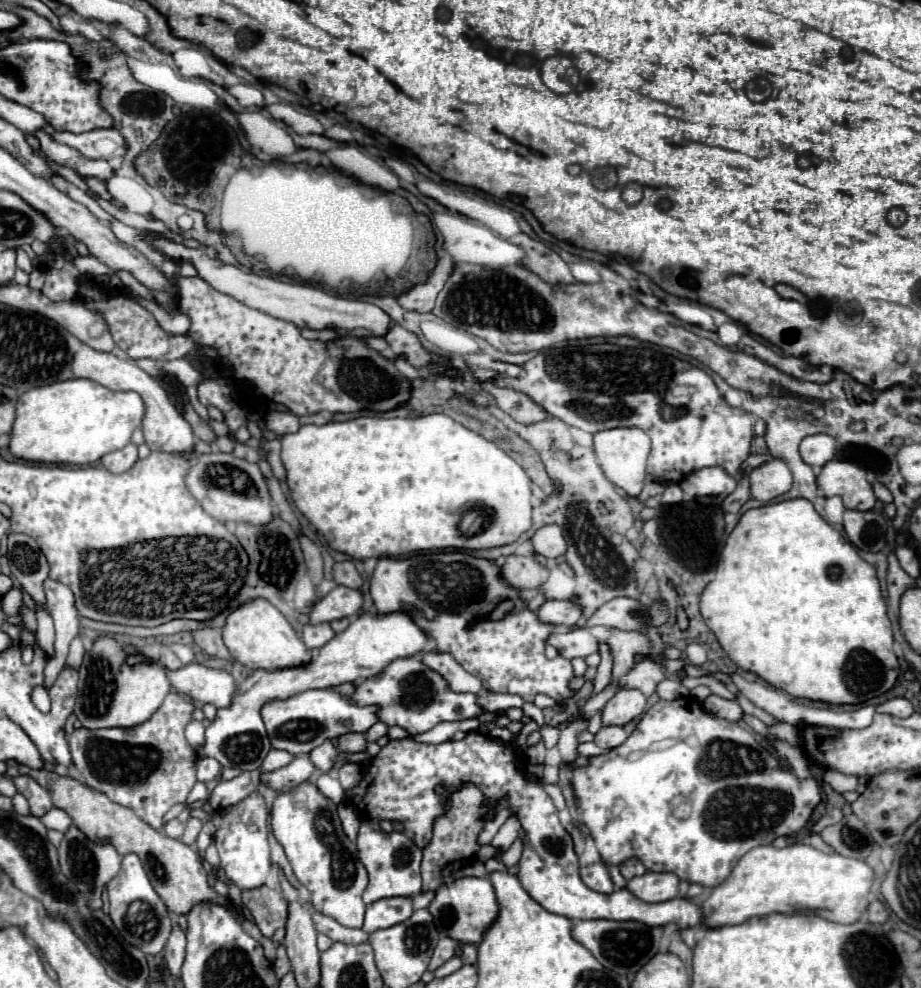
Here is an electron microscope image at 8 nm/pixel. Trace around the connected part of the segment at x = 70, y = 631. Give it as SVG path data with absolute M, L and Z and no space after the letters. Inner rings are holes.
M46 580L44 582L44 592L46 592L46 610L50 612L56 628L56 654L52 660L48 660L48 666L44 670L46 674L46 688L54 684L58 678L60 670L64 668L66 656L68 656L68 646L72 638L78 634L80 626L80 616L76 610L74 594L72 590L56 580Z

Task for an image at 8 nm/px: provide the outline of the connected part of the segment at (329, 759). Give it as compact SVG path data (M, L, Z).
M326 740L324 744L320 744L318 748L314 748L314 750L310 752L312 764L314 764L318 770L322 770L322 772L330 772L330 768L332 768L332 764L334 764L336 758L338 758L338 752L336 752L332 740Z

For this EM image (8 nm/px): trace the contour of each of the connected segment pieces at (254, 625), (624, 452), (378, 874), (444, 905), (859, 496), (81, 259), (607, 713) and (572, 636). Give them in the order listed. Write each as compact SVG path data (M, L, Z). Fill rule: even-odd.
M254 598L226 616L222 626L222 640L230 650L232 658L250 670L260 668L290 668L296 664L308 664L310 650L296 636L290 622L282 612L264 598Z
M610 428L594 434L594 452L606 478L622 488L628 496L638 496L646 478L646 460L650 454L650 438L640 428Z
M364 818L358 832L358 858L368 870L368 886L362 894L362 900L366 904L372 904L382 898L392 896L416 896L420 894L420 860L422 850L404 834L398 830L384 832L376 820Z
M458 878L454 882L442 884L434 892L434 900L426 908L436 924L436 930L440 936L448 936L452 940L458 940L462 944L478 944L484 936L484 930L496 920L498 916L498 902L494 888L488 878Z
M830 460L822 466L816 482L826 498L840 496L850 510L870 510L876 502L872 486L866 480L866 470L858 464Z
M76 256L76 258L72 258L72 262L74 262L76 268L80 270L80 274L84 274L84 276L110 274L110 270L108 270L100 260L96 260L94 256Z
M620 688L602 710L602 724L624 726L638 718L646 708L646 696L636 688Z
M576 628L576 630L566 630L560 634L560 630L552 632L546 638L546 644L554 646L560 656L572 660L576 656L588 656L598 650L598 640L590 634L586 628Z

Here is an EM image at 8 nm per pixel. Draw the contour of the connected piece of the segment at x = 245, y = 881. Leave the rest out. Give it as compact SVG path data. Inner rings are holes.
M252 792L242 802L216 812L214 842L220 854L222 870L240 890L252 890L266 882L272 862L268 846L268 810L260 792Z

